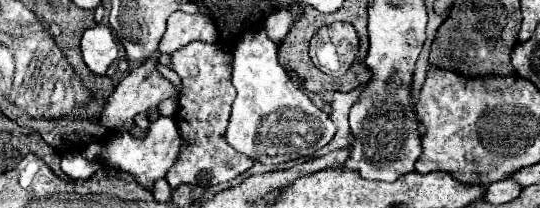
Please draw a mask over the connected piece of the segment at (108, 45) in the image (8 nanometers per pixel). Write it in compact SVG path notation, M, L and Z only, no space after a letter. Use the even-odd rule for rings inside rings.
M99 23L87 29L81 37L81 53L93 73L105 75L107 67L117 59L117 45L109 27Z

